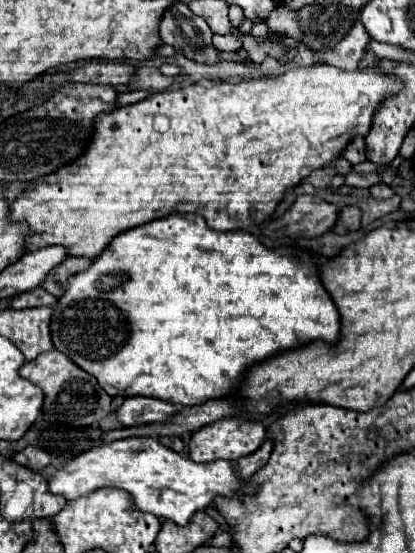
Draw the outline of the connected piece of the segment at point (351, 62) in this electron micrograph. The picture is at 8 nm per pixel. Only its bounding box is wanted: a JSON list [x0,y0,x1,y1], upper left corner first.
[319,21,369,69]

